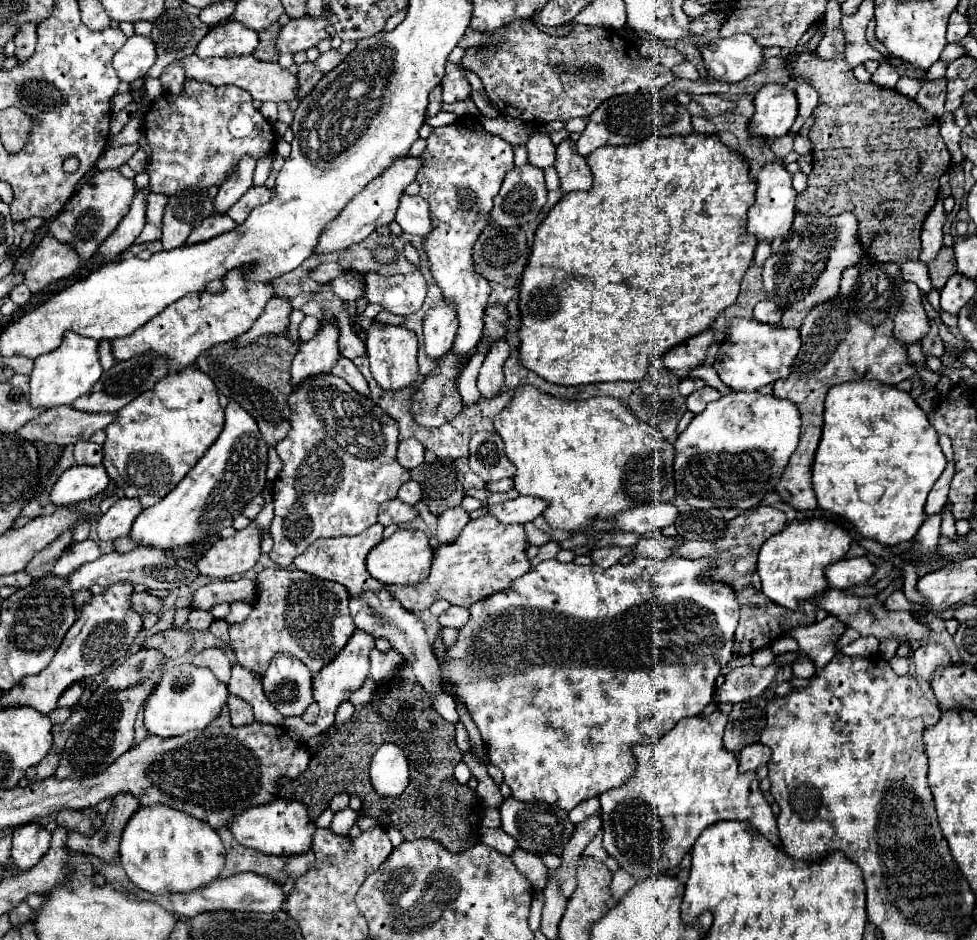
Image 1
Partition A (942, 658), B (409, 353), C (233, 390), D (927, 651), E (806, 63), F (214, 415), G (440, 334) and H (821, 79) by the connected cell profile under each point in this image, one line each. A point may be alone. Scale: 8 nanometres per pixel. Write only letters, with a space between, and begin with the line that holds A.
A D
B
C
E H
F
G

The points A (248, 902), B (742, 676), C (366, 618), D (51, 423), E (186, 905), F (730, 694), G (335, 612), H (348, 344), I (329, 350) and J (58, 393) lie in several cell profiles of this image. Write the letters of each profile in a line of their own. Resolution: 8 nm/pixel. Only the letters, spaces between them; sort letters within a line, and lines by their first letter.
A E
B F
C
D
G
H
I
J

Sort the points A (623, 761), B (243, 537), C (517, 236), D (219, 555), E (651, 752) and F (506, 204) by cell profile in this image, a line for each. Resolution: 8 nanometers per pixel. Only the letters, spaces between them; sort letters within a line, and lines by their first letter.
A
B D
C
E
F

